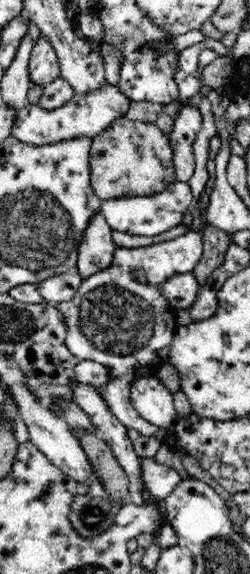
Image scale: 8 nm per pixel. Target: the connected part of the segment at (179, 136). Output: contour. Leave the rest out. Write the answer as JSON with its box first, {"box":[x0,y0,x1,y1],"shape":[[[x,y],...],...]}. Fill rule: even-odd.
{"box":[170,104,203,182],"shape":[[[184,104],[174,119],[170,136],[172,160],[176,180],[188,182],[194,173],[194,154],[192,143],[197,138],[203,124],[203,117],[198,108]]]}

